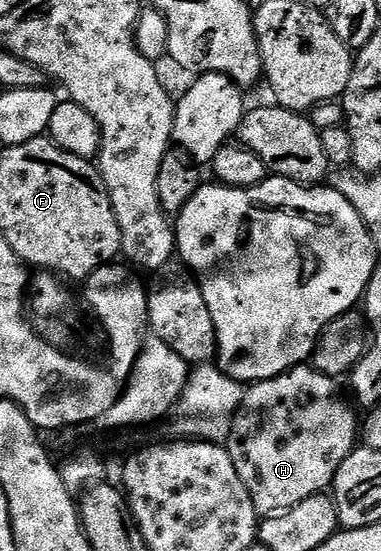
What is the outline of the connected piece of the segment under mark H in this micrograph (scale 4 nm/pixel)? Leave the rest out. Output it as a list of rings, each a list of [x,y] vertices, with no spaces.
[[[302,364],[293,367],[293,369],[283,372],[274,378],[268,378],[262,382],[254,382],[248,387],[243,396],[243,400],[237,409],[237,415],[233,418],[233,427],[229,433],[227,449],[231,460],[235,464],[235,472],[239,472],[239,480],[243,480],[243,484],[247,488],[247,492],[251,496],[251,500],[255,504],[255,508],[265,516],[273,516],[283,510],[289,510],[295,504],[299,504],[307,496],[312,494],[320,494],[328,491],[333,485],[333,477],[337,475],[337,470],[343,464],[343,460],[347,460],[347,456],[358,445],[359,442],[359,418],[353,415],[354,407],[344,402],[337,395],[338,383],[330,378],[328,374],[320,374],[314,370],[312,365]]]

